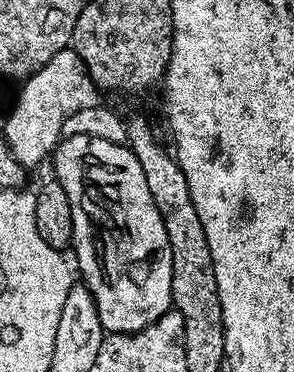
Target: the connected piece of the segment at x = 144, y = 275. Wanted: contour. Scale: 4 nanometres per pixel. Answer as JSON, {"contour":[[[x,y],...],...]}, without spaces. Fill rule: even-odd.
{"contour":[[[94,135],[65,137],[55,146],[50,166],[55,180],[66,191],[72,208],[72,243],[76,249],[76,265],[82,281],[124,281],[124,333],[137,333],[154,323],[163,313],[173,308],[170,287],[170,247],[166,239],[166,227],[162,227],[162,215],[150,199],[150,187],[146,187],[146,171],[128,145],[106,143],[106,139],[94,139]]]}

